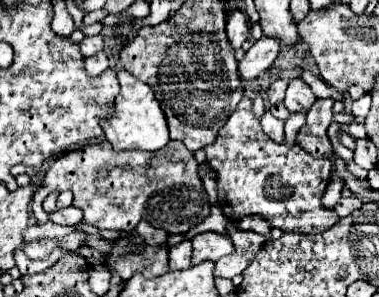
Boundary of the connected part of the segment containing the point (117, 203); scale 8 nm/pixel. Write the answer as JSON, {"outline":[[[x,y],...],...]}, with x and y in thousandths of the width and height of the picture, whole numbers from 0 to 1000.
{"outline":[[[280,475],[237,481],[142,542],[95,643],[100,684],[142,643],[190,643],[190,690],[216,704],[222,744],[259,771],[354,778],[369,744],[391,744],[438,785],[491,785],[559,710],[522,596],[522,542],[480,475],[449,475],[427,508],[406,515],[301,508]]]}

